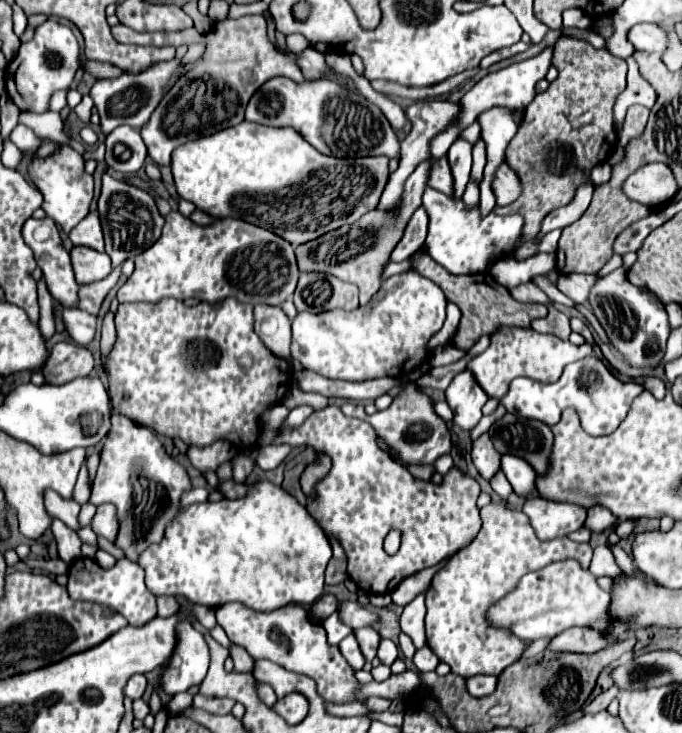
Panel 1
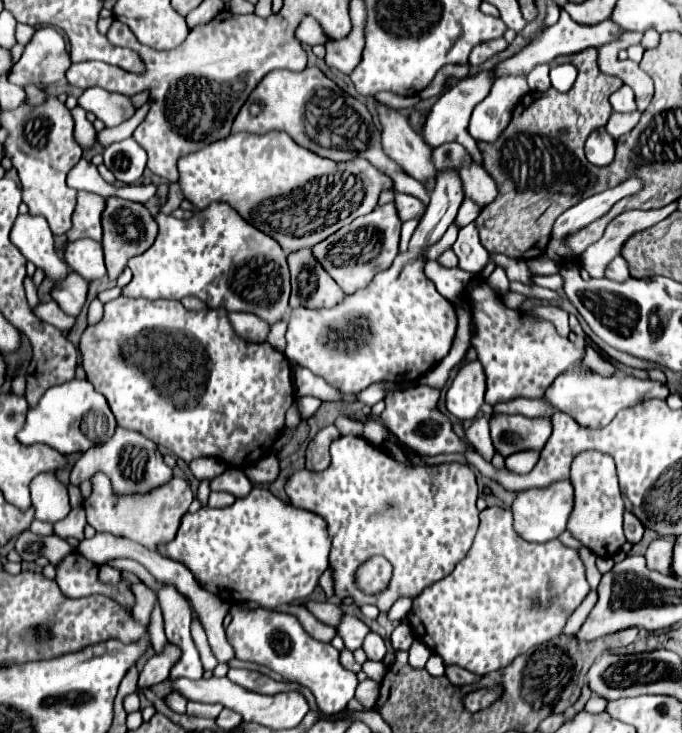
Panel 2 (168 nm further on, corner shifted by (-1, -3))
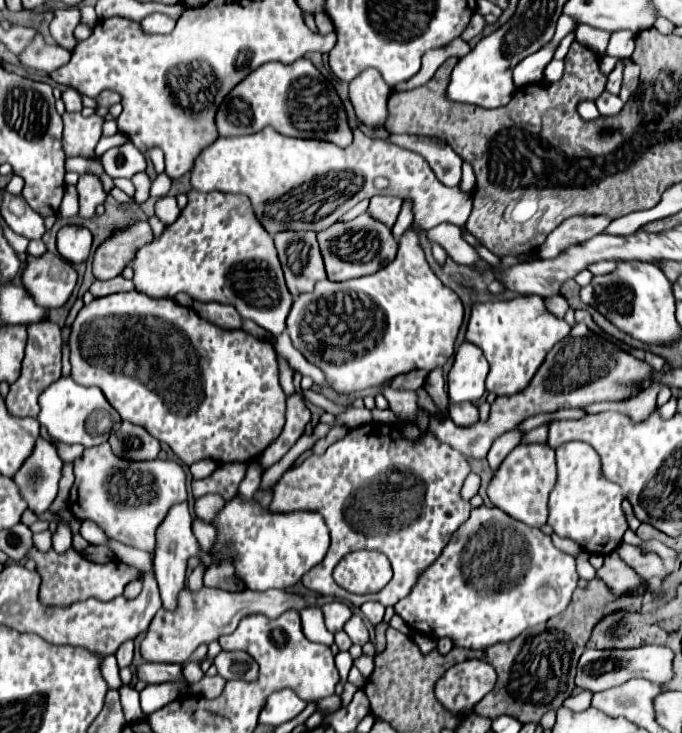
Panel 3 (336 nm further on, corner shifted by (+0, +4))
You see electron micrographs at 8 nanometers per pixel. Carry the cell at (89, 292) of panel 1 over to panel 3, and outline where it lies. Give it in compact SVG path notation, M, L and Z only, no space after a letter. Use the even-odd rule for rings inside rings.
M46 251L42 257L28 255L20 277L34 303L44 309L56 309L72 295L78 275L66 259Z

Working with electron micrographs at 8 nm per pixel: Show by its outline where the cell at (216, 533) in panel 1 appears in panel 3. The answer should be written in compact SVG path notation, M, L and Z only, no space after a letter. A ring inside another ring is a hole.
M228 501L212 525L218 529L214 551L224 549L224 543L230 543L226 551L236 553L236 573L244 579L246 587L254 591L288 589L296 585L304 573L324 559L330 545L328 527L322 515L310 511L270 513L254 501Z

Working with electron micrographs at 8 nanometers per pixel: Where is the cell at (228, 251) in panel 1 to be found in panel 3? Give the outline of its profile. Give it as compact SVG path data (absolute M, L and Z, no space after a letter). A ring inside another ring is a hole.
M190 189L188 205L180 213L180 217L164 229L160 239L152 241L150 245L138 251L132 269L134 269L134 285L140 293L150 297L174 297L176 293L184 291L196 301L216 301L224 305L236 307L242 319L252 319L274 337L286 329L286 317L292 307L292 295L286 289L282 267L276 255L276 247L272 235L256 219L250 199L246 195L210 191L200 193Z

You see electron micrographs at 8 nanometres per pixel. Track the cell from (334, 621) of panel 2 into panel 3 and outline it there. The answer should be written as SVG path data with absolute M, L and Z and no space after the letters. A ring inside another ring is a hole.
M186 585L182 589L182 593L178 595L178 605L174 611L168 611L162 607L154 615L154 619L148 627L148 633L140 645L140 653L142 653L144 661L158 661L158 663L162 661L162 663L182 665L198 645L216 641L220 635L232 633L238 627L238 621L242 617L252 615L252 613L264 613L266 617L274 619L274 617L282 615L284 611L288 611L290 607L300 611L308 605L304 603L304 599L300 595L290 595L280 589L268 589L268 591L246 589L246 591L230 593L230 591L222 591L222 589L210 589L210 587L190 591L190 587Z

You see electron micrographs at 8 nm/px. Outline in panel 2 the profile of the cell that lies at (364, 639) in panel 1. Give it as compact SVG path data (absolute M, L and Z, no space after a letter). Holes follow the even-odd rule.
M345 614L343 622L337 628L337 634L345 642L345 648L349 648L351 652L357 650L357 648L361 648L363 640L365 640L365 636L369 632L371 632L371 628L363 620L359 620L357 616L349 616L349 614Z

